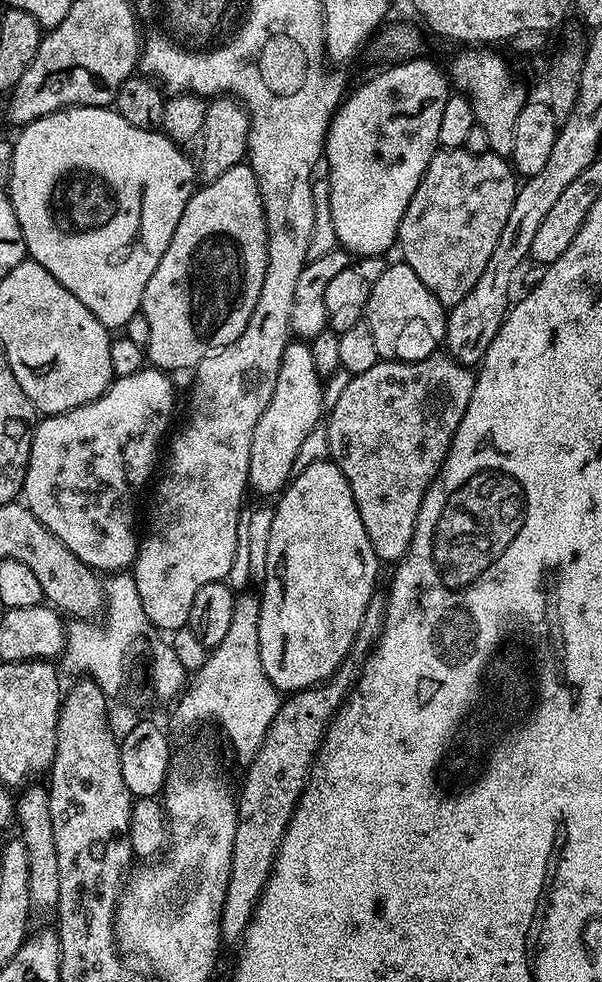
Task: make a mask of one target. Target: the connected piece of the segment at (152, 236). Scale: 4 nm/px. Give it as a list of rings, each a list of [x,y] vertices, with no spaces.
[[[111,107],[106,108],[63,108],[60,112],[51,112],[42,118],[38,118],[34,122],[23,125],[19,129],[20,132],[14,136],[12,149],[14,150],[14,170],[10,170],[10,182],[6,189],[10,202],[14,206],[14,214],[18,218],[18,226],[22,230],[22,238],[24,239],[24,251],[34,262],[38,262],[38,266],[46,266],[46,270],[50,270],[50,274],[54,274],[54,278],[58,278],[58,282],[62,282],[62,286],[66,286],[66,290],[70,290],[70,294],[74,294],[74,298],[78,298],[78,302],[82,302],[82,306],[86,306],[86,310],[90,310],[90,314],[94,314],[94,318],[98,318],[98,322],[102,322],[109,330],[123,329],[125,324],[130,322],[130,318],[134,318],[136,312],[141,311],[140,303],[142,302],[142,294],[146,290],[146,282],[150,282],[150,274],[154,274],[158,262],[162,258],[162,254],[166,254],[166,246],[170,246],[170,238],[174,238],[174,230],[178,226],[178,218],[182,218],[182,210],[186,210],[186,202],[190,202],[192,193],[198,187],[198,168],[190,157],[184,153],[185,149],[170,137],[165,136],[160,130],[138,130],[138,126],[130,126],[130,122],[126,122],[126,118],[122,118]]]

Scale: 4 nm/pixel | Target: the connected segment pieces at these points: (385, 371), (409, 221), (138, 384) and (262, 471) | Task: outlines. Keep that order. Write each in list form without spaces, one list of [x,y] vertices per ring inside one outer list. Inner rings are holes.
[[[433,354],[421,360],[381,359],[380,363],[370,366],[370,370],[362,370],[362,374],[349,376],[346,390],[342,390],[338,402],[330,406],[326,416],[328,456],[332,463],[340,467],[342,474],[346,474],[346,482],[350,482],[350,490],[354,494],[358,514],[362,514],[362,526],[366,526],[366,538],[370,538],[370,546],[374,546],[374,554],[381,562],[388,562],[388,560],[399,562],[408,552],[410,542],[414,538],[414,526],[418,522],[418,510],[422,506],[422,498],[444,465],[454,434],[462,422],[462,414],[466,414],[466,406],[470,406],[470,394],[474,394],[475,385],[476,377],[473,369],[469,365],[459,364],[454,357],[447,354]]]
[[[440,148],[432,156],[430,166],[426,166],[426,174],[422,174],[422,182],[418,182],[418,190],[414,190],[414,198],[410,198],[410,206],[406,206],[406,214],[400,223],[400,235],[398,237],[398,249],[402,255],[403,263],[410,266],[410,270],[414,270],[414,274],[418,274],[418,278],[422,278],[422,286],[426,286],[426,290],[430,290],[430,294],[434,294],[434,298],[438,298],[438,302],[445,306],[451,306],[462,302],[462,298],[466,298],[466,294],[470,294],[470,290],[474,290],[474,282],[478,282],[478,278],[482,278],[482,270],[486,270],[486,262],[490,262],[490,254],[494,254],[494,246],[498,246],[498,237],[502,234],[503,228],[506,227],[506,218],[510,218],[510,206],[514,206],[514,198],[516,197],[516,189],[518,187],[518,176],[514,171],[511,163],[505,157],[496,155],[495,152],[489,150],[487,152],[469,152],[467,148]]]
[[[151,366],[139,368],[134,374],[115,377],[107,390],[94,398],[94,402],[86,402],[69,412],[59,412],[57,416],[45,415],[32,430],[23,503],[28,505],[34,518],[38,518],[38,522],[58,538],[58,542],[78,554],[78,558],[97,573],[123,572],[131,569],[136,560],[136,507],[148,479],[149,484],[153,479],[156,459],[159,456],[161,459],[162,445],[169,435],[168,427],[176,412],[176,388],[172,380],[173,377],[161,369]]]
[[[293,339],[282,354],[282,366],[278,366],[278,382],[270,406],[262,410],[262,418],[258,418],[258,426],[254,426],[248,475],[248,487],[253,493],[275,497],[288,487],[294,475],[294,458],[298,458],[298,450],[302,450],[302,441],[310,435],[310,430],[318,427],[325,412],[324,380],[318,374],[318,366],[314,366],[311,343]]]

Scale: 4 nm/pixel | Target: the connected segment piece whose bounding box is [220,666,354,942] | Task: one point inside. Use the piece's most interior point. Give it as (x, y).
(277, 775)

